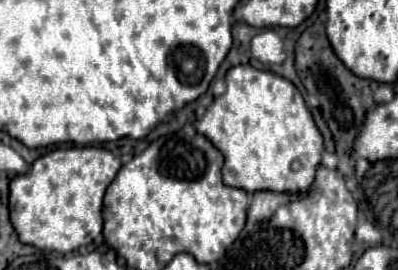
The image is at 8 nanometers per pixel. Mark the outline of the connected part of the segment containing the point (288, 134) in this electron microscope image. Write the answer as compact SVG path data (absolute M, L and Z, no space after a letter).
M233 66L225 74L227 90L223 96L215 96L205 114L193 122L195 130L209 138L213 146L223 154L223 182L245 192L273 190L273 192L307 192L313 184L315 170L321 164L323 136L317 130L311 112L307 110L301 92L283 76L257 70L253 66Z

